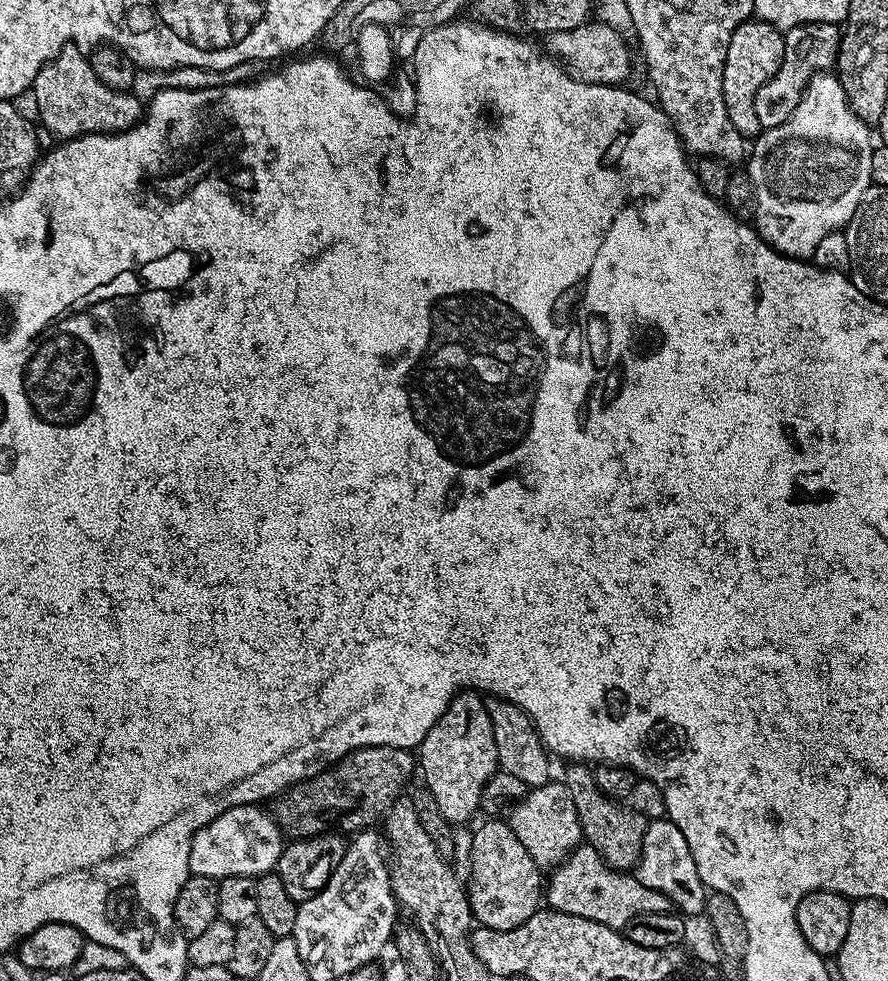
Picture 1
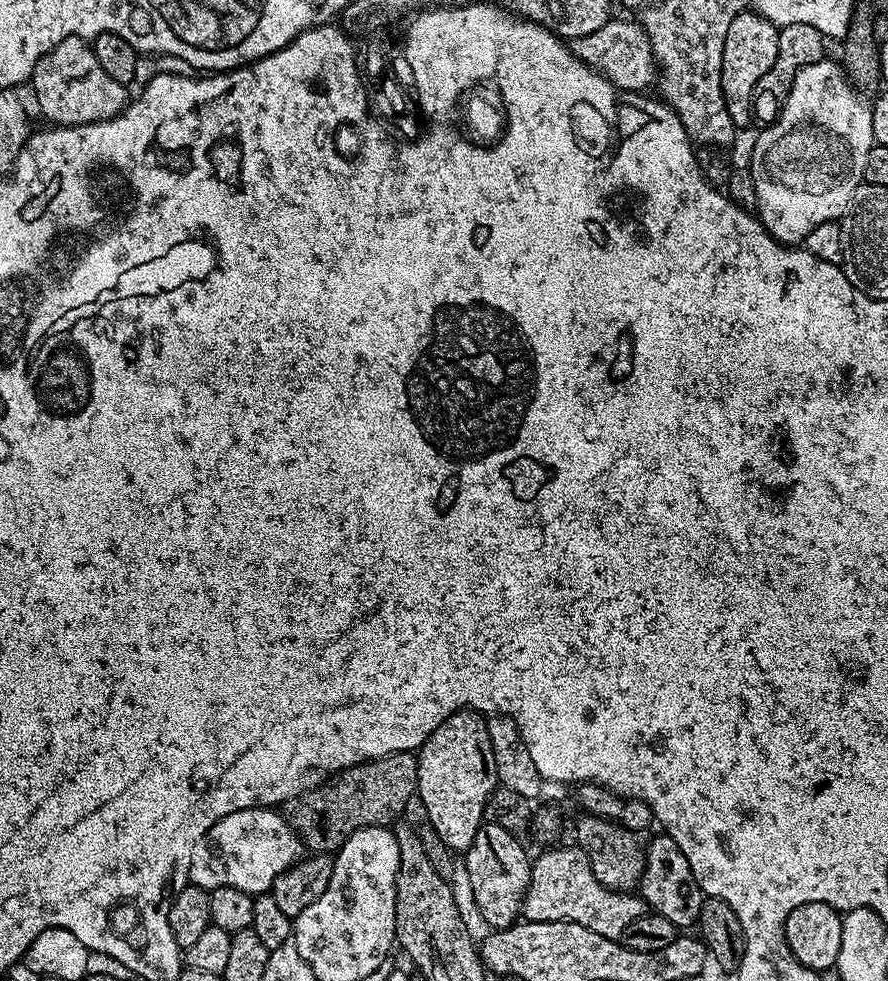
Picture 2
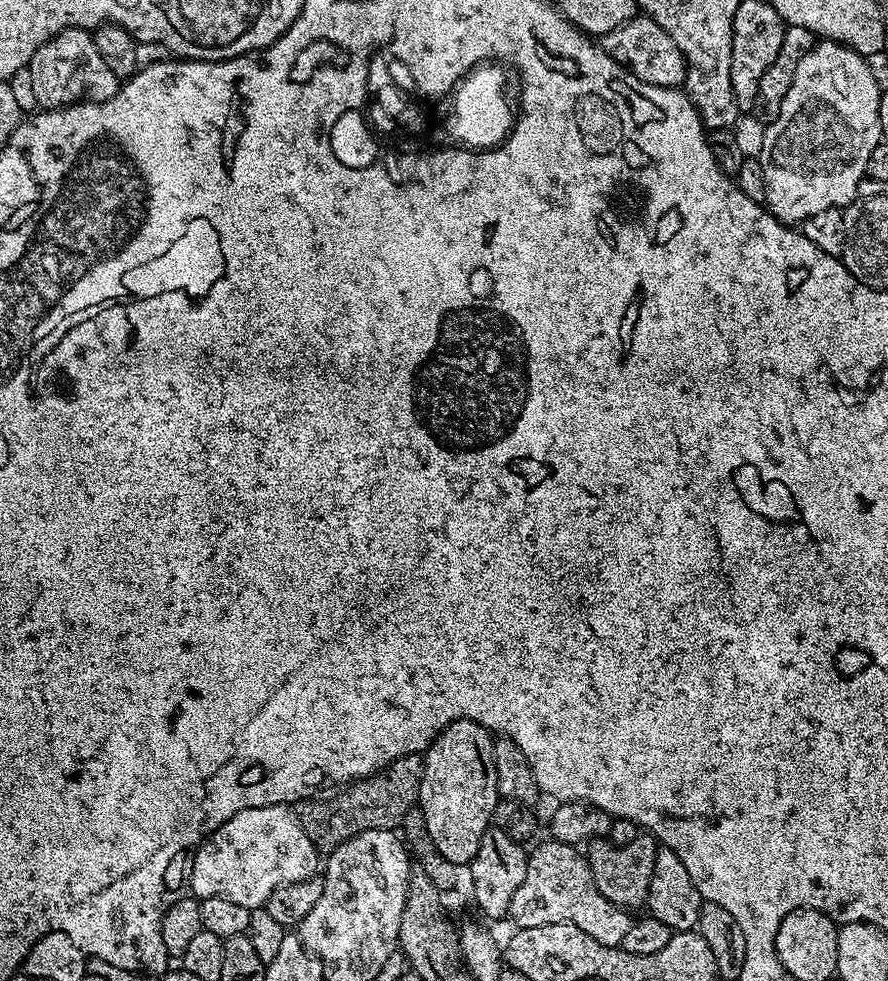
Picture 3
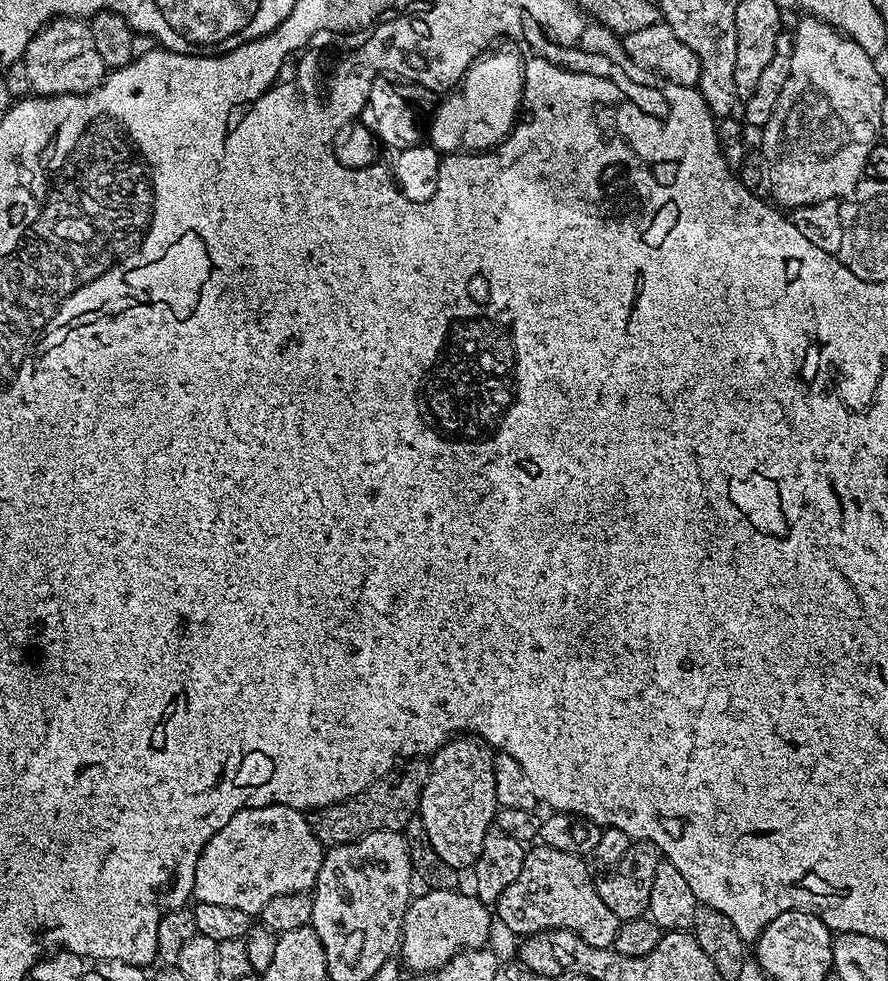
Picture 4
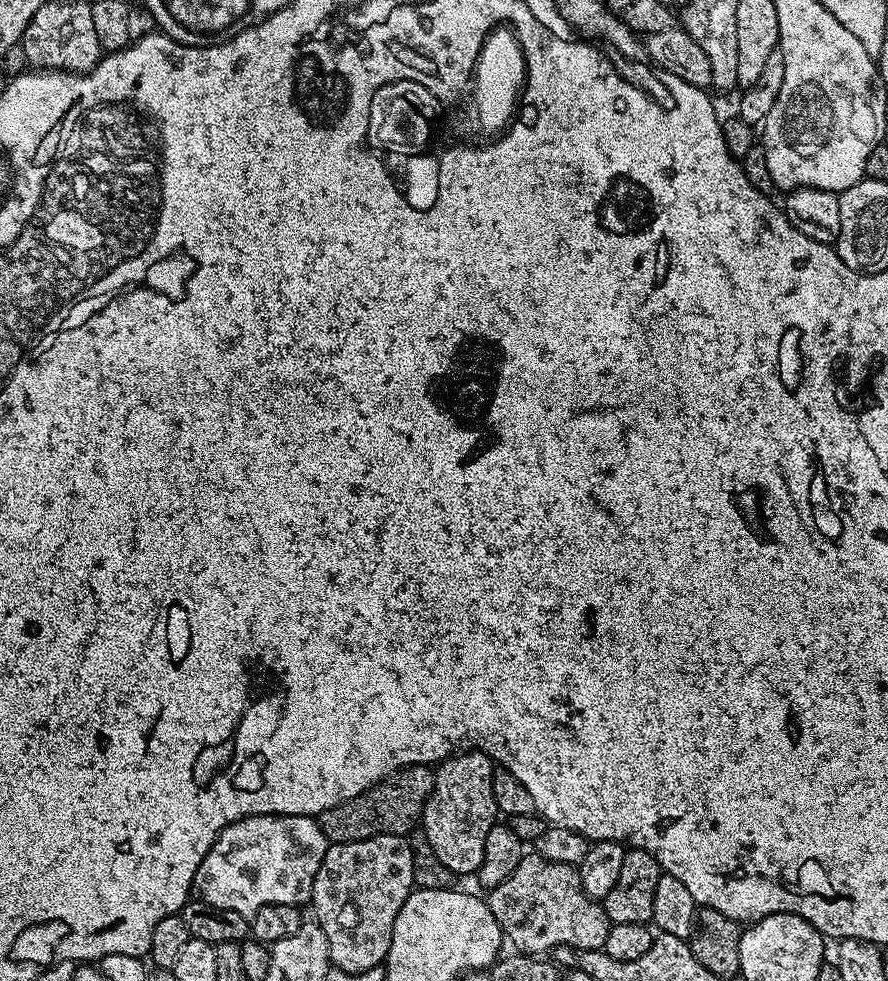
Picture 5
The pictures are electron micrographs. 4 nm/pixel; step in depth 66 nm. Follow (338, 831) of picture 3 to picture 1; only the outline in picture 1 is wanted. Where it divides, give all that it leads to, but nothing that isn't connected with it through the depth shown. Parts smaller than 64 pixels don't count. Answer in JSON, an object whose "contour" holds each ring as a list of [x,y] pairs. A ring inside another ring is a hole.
{"contour":[[[356,748],[316,776],[284,789],[275,797],[274,819],[281,829],[296,828],[295,835],[300,838],[323,833],[335,820],[351,830],[367,829],[397,803],[396,795],[403,790],[412,768],[414,772],[414,756],[407,748]]]}

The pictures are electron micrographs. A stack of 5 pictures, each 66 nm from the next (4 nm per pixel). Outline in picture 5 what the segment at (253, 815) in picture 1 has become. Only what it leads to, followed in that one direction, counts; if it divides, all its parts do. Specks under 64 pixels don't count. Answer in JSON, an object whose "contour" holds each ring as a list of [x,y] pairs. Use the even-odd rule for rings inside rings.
{"contour":[[[248,816],[223,828],[196,872],[195,891],[199,899],[222,910],[238,910],[253,917],[271,904],[304,906],[311,901],[314,878],[324,861],[330,842],[311,816]]]}

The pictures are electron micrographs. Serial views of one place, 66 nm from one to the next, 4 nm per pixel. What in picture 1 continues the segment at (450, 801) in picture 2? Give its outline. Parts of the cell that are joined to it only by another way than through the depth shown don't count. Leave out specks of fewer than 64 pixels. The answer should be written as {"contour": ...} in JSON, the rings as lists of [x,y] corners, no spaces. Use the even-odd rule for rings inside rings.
{"contour":[[[460,690],[452,697],[446,706],[442,718],[434,722],[430,734],[418,746],[418,768],[424,771],[423,783],[429,792],[434,794],[434,802],[442,810],[447,820],[459,822],[468,820],[476,812],[476,807],[481,807],[484,783],[497,771],[496,739],[494,738],[494,726],[490,722],[488,706],[483,695],[472,690]]]}

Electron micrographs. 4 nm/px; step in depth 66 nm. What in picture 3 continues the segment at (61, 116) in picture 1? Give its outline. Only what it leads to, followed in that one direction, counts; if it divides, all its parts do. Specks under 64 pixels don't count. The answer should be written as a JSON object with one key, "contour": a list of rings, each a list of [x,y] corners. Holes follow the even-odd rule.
{"contour":[[[67,28],[47,40],[32,55],[26,76],[32,79],[33,98],[44,110],[63,110],[79,105],[84,95],[93,96],[92,100],[96,102],[107,102],[120,91],[121,85],[110,66],[102,62],[102,54],[98,54],[92,32],[86,28]]]}

